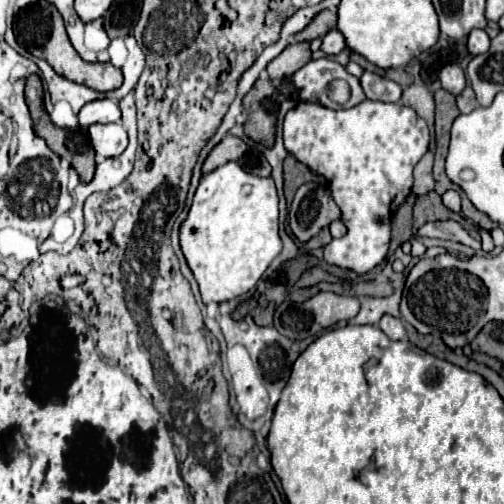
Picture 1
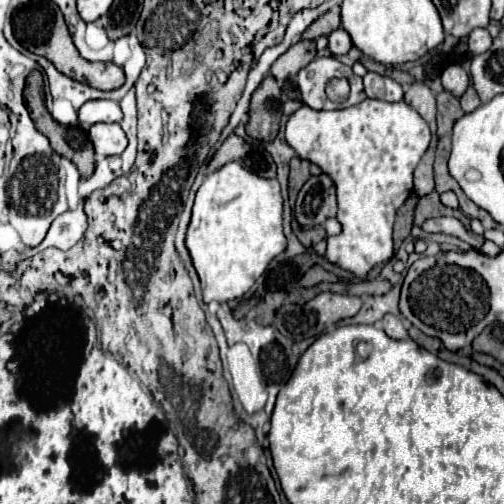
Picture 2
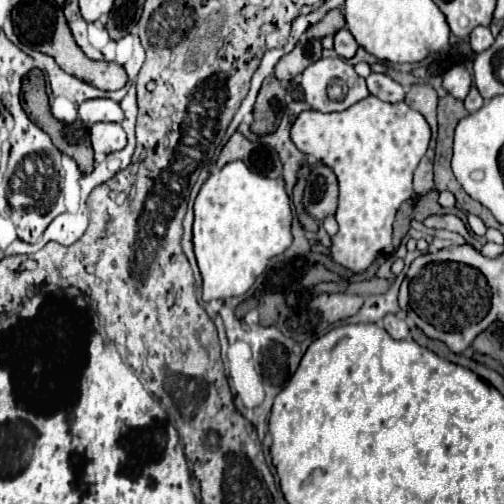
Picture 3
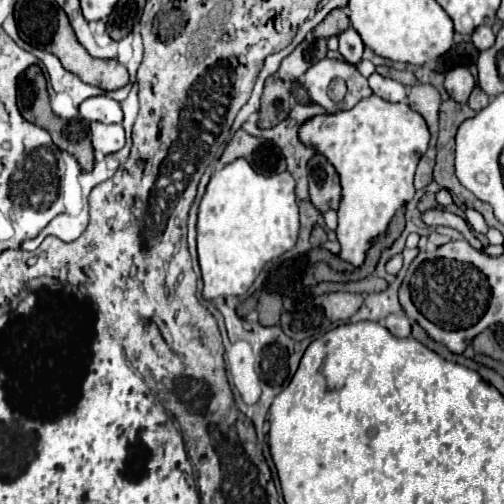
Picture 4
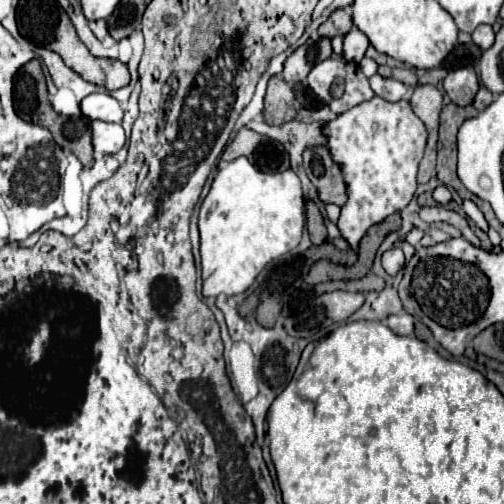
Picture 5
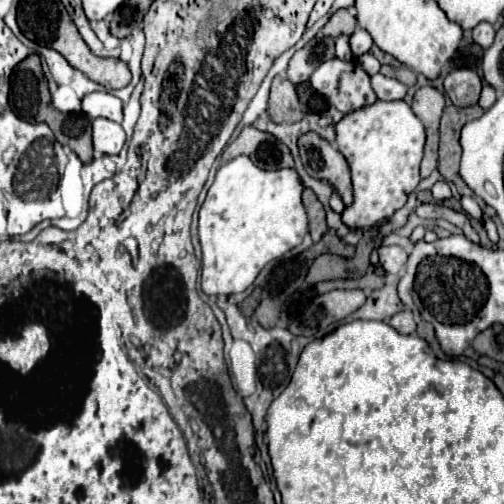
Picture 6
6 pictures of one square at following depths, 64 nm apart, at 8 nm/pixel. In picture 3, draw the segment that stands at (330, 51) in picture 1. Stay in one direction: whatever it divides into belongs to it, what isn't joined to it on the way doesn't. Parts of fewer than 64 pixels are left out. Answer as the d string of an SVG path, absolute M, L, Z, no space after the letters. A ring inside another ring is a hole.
M342 28L342 30L338 30L338 32L334 34L334 50L336 50L336 54L342 56L342 58L352 58L352 56L356 54L358 44L356 44L354 36L352 36L346 28Z

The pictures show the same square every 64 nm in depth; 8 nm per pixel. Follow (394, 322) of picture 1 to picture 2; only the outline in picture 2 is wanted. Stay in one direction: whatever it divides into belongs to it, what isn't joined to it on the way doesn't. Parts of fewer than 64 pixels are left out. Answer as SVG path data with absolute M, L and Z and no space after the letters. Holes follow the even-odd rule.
M394 314L384 316L384 318L380 320L380 326L382 326L382 330L384 330L390 338L394 338L394 340L404 340L404 338L408 338L408 332L406 332L402 320L400 320L398 316L394 316Z

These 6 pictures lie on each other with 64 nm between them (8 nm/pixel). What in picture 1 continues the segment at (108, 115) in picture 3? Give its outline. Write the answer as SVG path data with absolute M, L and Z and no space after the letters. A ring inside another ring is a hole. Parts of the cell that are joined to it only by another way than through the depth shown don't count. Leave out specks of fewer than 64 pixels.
M94 100L92 104L86 104L78 112L80 128L88 128L92 124L108 124L108 122L120 122L120 108L114 100Z

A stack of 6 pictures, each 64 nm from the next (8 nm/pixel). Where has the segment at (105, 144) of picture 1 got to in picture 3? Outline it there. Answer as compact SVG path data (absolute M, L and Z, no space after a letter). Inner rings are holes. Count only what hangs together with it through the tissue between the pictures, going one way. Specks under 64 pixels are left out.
M102 122L92 124L90 138L94 152L102 152L102 154L118 152L126 146L126 132L122 130L120 124L102 124Z

